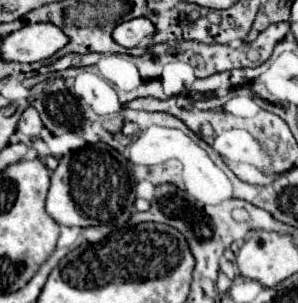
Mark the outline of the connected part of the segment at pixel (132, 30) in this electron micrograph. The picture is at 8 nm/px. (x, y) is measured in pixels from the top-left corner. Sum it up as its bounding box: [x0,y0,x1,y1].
[113,18,155,48]

